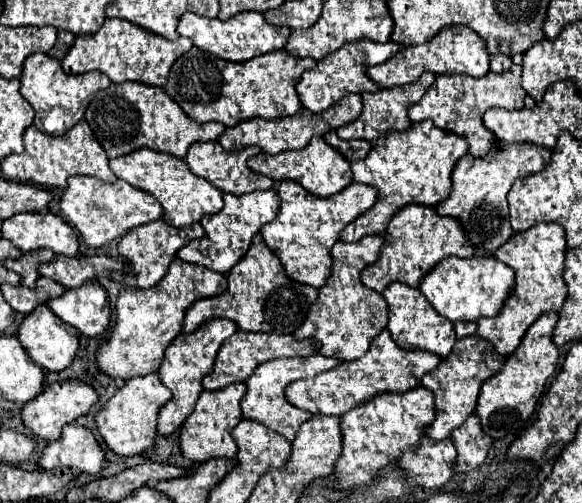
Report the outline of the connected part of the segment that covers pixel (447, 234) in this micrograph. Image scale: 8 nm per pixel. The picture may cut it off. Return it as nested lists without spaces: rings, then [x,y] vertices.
[[[407,204],[401,208],[389,222],[389,228],[385,232],[385,246],[381,248],[381,258],[373,264],[369,264],[363,274],[361,282],[381,292],[391,282],[403,282],[413,288],[419,288],[421,278],[443,258],[447,256],[459,256],[459,258],[473,258],[477,254],[477,248],[465,240],[465,230],[461,224],[457,224],[451,216],[441,216],[435,212],[435,208],[421,206],[421,204]]]

